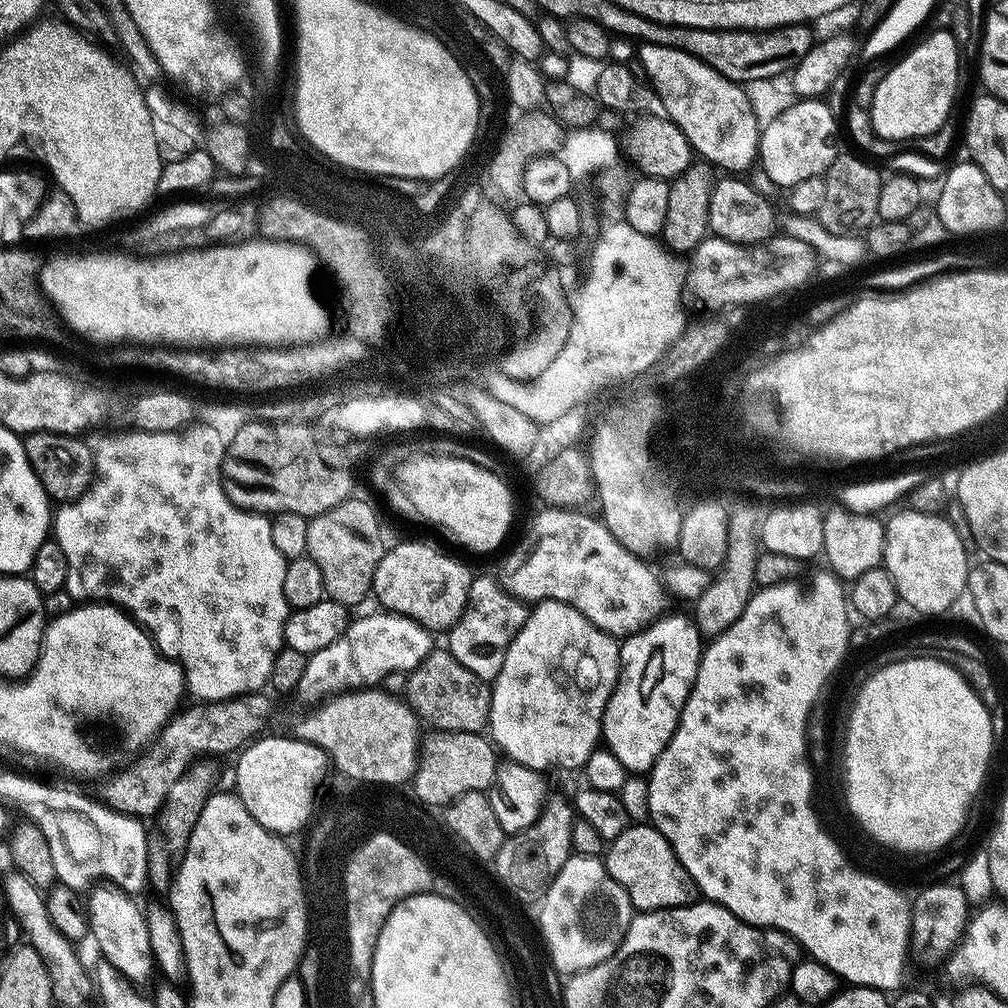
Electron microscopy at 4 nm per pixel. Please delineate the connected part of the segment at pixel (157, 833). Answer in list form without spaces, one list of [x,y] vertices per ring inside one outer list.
[[[196,762],[185,770],[182,778],[170,786],[170,794],[166,794],[166,802],[160,807],[147,829],[148,853],[146,854],[147,883],[156,888],[171,889],[172,880],[176,876],[178,866],[184,857],[186,846],[190,842],[190,834],[194,830],[194,822],[198,822],[198,814],[202,814],[202,806],[206,806],[208,797],[212,795],[216,784],[216,768],[212,762]]]

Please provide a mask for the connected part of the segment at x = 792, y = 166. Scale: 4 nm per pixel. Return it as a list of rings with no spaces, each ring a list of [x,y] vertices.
[[[800,98],[774,122],[760,129],[758,166],[777,189],[791,190],[806,178],[823,176],[838,155],[836,116],[820,98]]]

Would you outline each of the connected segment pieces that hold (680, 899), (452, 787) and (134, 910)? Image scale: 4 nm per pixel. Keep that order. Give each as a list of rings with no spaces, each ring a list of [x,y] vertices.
[[[636,822],[622,830],[622,834],[607,845],[602,859],[614,882],[621,884],[626,894],[630,894],[636,912],[681,908],[697,899],[698,889],[686,866],[682,866],[668,839],[651,823]]]
[[[432,730],[423,737],[418,751],[416,771],[410,781],[415,799],[421,804],[449,805],[463,792],[491,789],[498,767],[497,749],[487,735],[479,732],[442,732]]]
[[[112,882],[93,883],[86,896],[88,910],[88,931],[91,939],[96,939],[100,947],[99,955],[108,960],[122,975],[137,986],[144,983],[154,973],[154,961],[150,950],[150,934],[146,934],[145,909],[135,904],[127,891]]]

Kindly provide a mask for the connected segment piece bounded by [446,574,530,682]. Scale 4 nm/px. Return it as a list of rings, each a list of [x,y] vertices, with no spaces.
[[[473,575],[466,610],[462,610],[462,618],[446,633],[449,654],[458,658],[466,670],[478,674],[478,678],[495,680],[498,670],[502,670],[502,662],[506,662],[506,650],[510,650],[510,642],[522,630],[529,611],[529,605],[509,594],[495,575]]]

